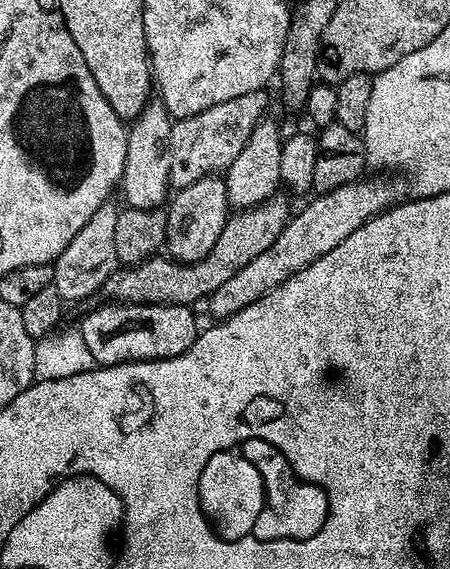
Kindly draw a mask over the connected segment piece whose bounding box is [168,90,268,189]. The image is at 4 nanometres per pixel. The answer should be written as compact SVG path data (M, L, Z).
M267 91L242 94L239 98L230 98L230 102L218 102L210 106L210 110L202 110L190 118L176 120L170 134L170 185L173 189L190 186L190 182L198 182L198 178L227 173L228 167L238 158L242 146L246 146L246 138L254 134L254 126L265 119L264 111L268 108Z

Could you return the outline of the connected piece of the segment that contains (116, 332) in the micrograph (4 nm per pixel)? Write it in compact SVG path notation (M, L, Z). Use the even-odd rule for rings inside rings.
M104 302L81 324L78 331L86 338L97 365L130 364L134 360L165 360L186 350L197 338L196 316L187 304L118 304Z

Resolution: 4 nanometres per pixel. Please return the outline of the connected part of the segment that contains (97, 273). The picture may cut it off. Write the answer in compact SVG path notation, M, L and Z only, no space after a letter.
M105 202L103 206L70 238L70 246L62 250L62 254L52 264L54 278L52 287L58 290L58 294L65 302L72 300L84 300L87 296L95 297L100 288L110 278L110 274L118 267L116 251L114 250L114 222L118 218L120 208Z

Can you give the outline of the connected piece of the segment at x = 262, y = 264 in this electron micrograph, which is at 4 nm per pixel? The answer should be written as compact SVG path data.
M384 174L372 175L376 176L369 175L357 180L355 184L338 186L333 192L313 195L313 200L289 219L282 234L274 238L267 250L262 250L262 254L258 254L254 262L242 266L242 270L238 270L234 278L229 278L223 286L218 286L218 290L214 290L207 304L209 310L216 315L215 319L224 320L228 316L238 314L238 310L250 306L250 302L258 302L258 298L265 296L277 284L284 284L286 278L310 266L310 262L314 262L322 254L334 250L334 246L338 246L338 242L343 242L348 235L354 234L358 226L362 226L385 208L391 208L393 204L405 199L403 183L395 184L394 181L387 180L384 177L387 175Z

